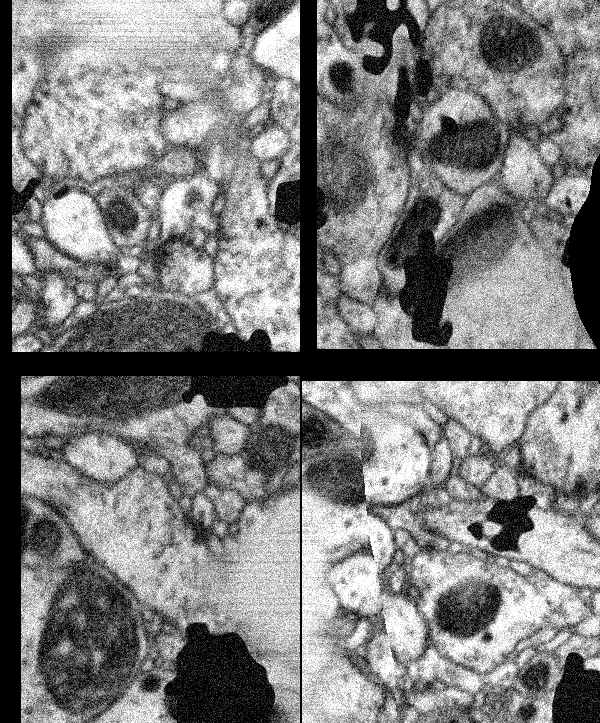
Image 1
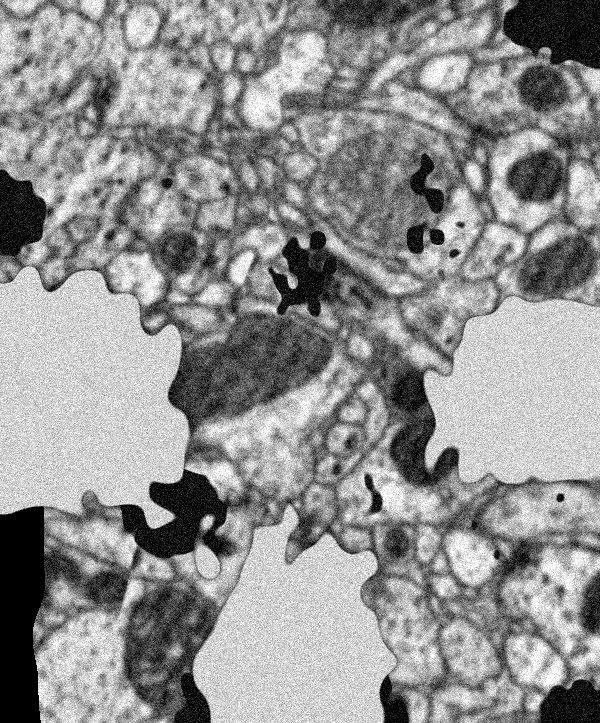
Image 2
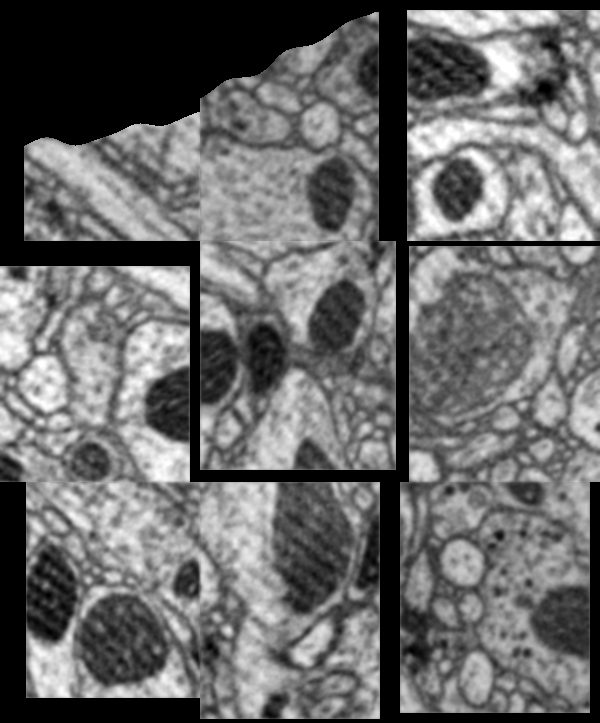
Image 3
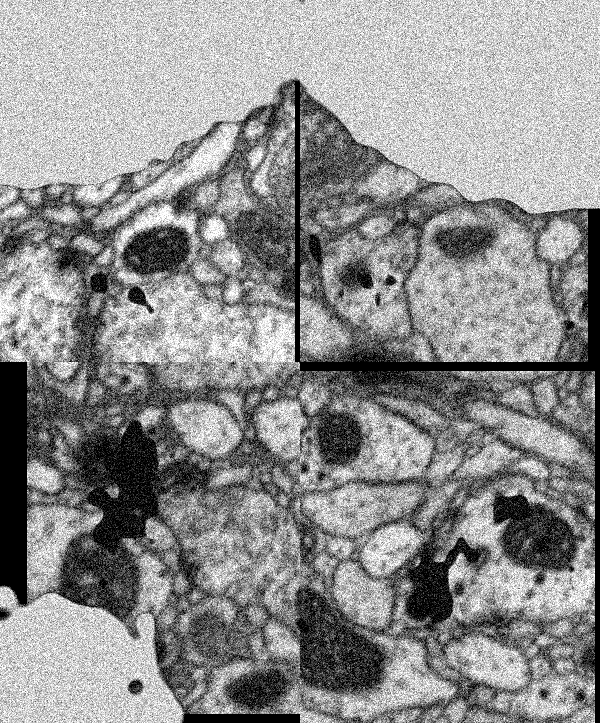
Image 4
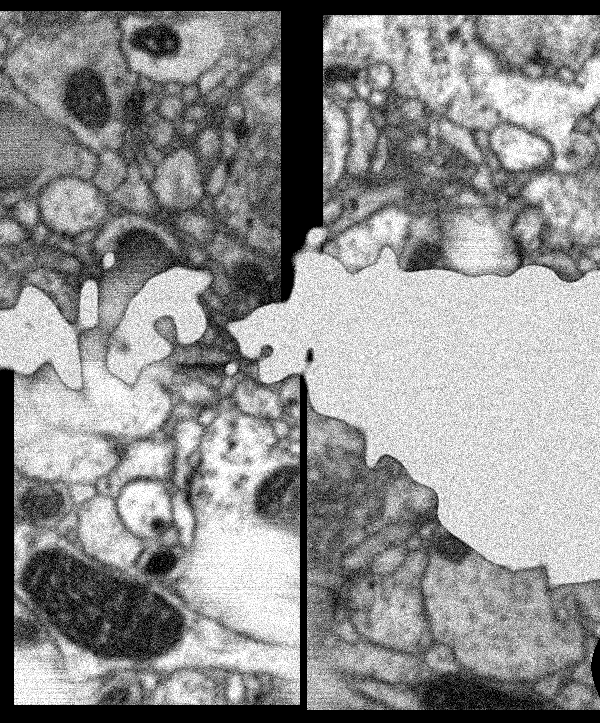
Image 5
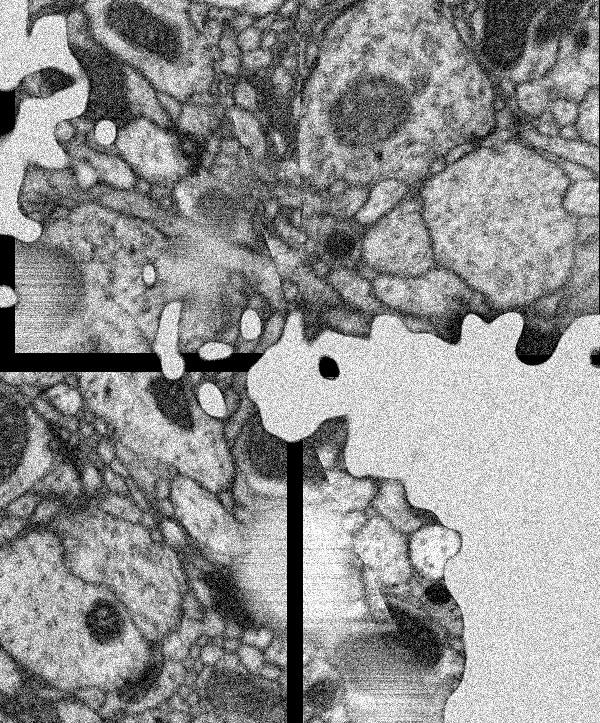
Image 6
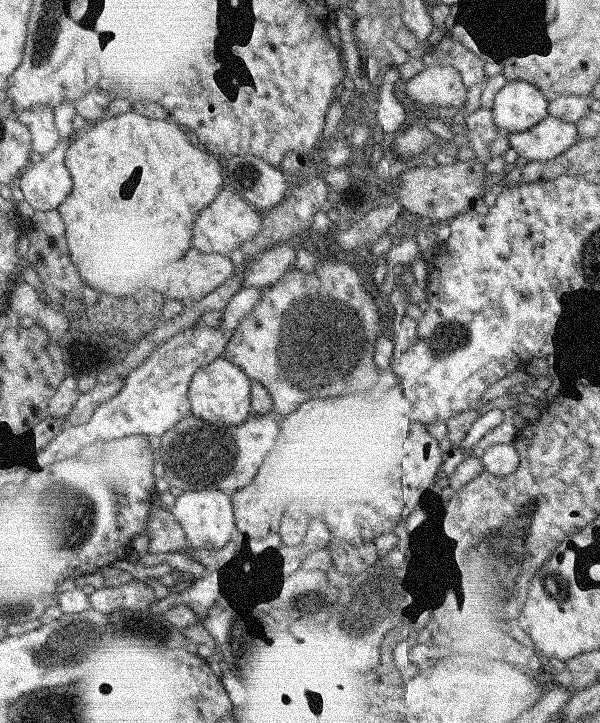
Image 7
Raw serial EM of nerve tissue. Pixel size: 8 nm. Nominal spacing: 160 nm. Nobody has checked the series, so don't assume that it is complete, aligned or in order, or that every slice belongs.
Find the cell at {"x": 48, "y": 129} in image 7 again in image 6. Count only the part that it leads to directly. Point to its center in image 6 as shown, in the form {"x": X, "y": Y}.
{"x": 591, "y": 114}

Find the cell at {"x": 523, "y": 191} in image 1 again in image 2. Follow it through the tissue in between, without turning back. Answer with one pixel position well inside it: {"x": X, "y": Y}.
{"x": 586, "y": 208}

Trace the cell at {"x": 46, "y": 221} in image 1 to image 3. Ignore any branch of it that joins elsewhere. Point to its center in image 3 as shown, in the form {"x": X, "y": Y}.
{"x": 461, "y": 562}

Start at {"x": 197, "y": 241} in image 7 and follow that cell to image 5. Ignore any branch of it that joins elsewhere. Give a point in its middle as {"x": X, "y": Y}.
{"x": 387, "y": 611}

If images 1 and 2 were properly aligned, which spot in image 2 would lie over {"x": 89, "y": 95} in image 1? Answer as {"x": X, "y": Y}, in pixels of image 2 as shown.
{"x": 156, "y": 174}

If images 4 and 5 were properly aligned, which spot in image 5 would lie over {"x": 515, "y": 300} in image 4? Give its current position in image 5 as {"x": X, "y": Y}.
{"x": 543, "y": 608}

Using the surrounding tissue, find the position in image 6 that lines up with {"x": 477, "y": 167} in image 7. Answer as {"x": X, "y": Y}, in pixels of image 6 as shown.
{"x": 198, "y": 204}

